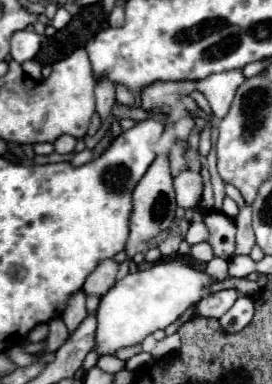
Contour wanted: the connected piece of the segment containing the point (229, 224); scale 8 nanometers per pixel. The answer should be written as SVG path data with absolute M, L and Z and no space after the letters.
M204 210L202 220L208 228L206 242L212 246L214 256L230 260L236 250L236 224L234 224L234 220L218 210L208 210L208 212Z

